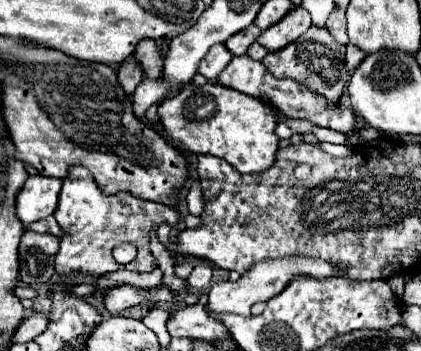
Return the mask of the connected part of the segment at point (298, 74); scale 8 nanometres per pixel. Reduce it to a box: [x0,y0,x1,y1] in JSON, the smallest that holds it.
[263,25,349,103]

